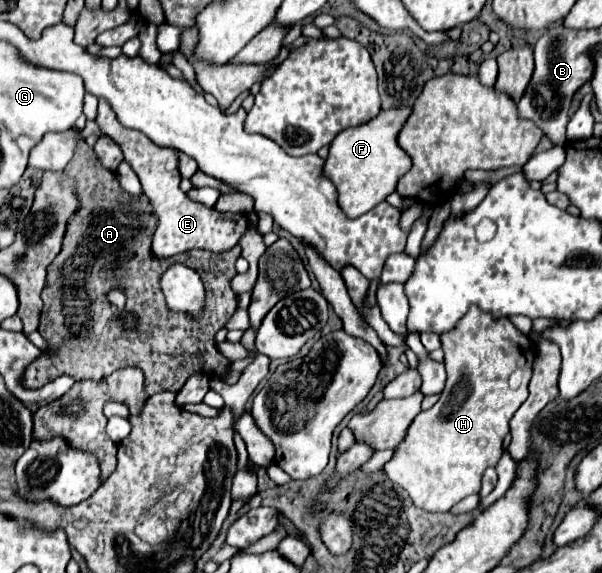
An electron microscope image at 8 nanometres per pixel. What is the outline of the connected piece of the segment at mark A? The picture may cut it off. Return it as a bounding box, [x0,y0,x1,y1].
[21,140,241,396]

